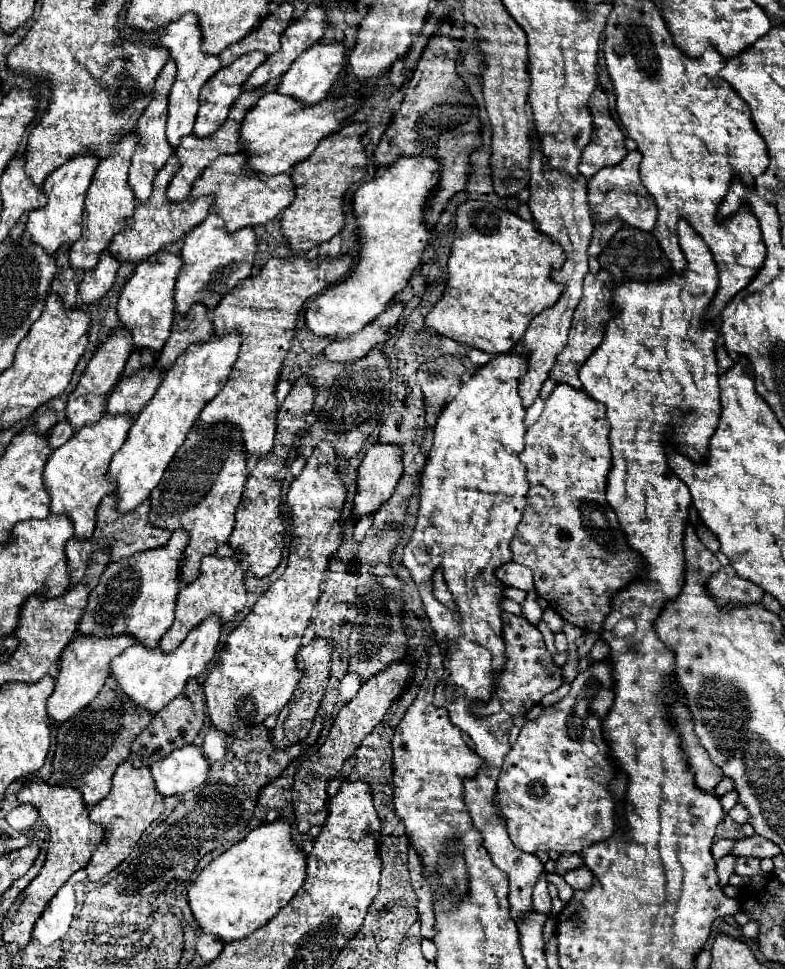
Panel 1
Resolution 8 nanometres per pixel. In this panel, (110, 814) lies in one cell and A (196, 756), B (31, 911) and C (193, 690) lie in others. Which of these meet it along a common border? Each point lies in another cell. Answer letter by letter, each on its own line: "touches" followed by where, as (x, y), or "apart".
A: touches (155, 783)
B: touches (103, 835)
C: touches (136, 766)

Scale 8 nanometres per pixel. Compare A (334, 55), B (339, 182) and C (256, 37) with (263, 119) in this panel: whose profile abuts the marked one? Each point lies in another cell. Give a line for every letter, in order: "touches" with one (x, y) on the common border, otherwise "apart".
A: touches (299, 100)
B: touches (315, 149)
C: apart

